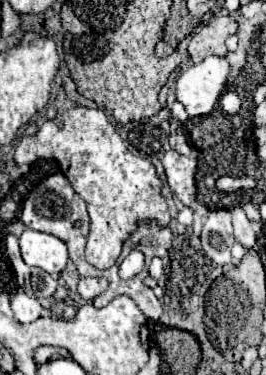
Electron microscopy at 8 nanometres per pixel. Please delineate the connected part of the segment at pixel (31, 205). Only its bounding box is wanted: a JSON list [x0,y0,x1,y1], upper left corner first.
[19,173,107,277]

